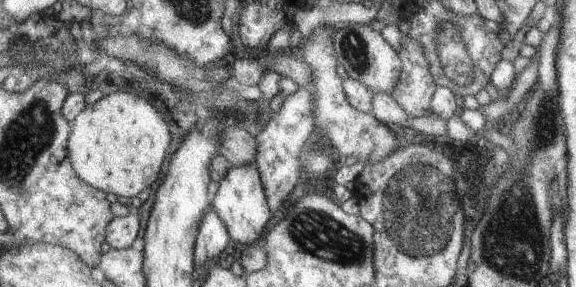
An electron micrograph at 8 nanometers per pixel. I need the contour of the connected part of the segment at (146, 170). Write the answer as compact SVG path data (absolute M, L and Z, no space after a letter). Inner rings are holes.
M116 90L98 101L91 101L72 121L70 160L75 162L75 170L79 170L79 179L83 178L82 182L91 182L90 186L99 186L99 190L131 199L160 178L159 172L162 172L169 144L171 134L159 112L147 100L133 96L133 92Z

